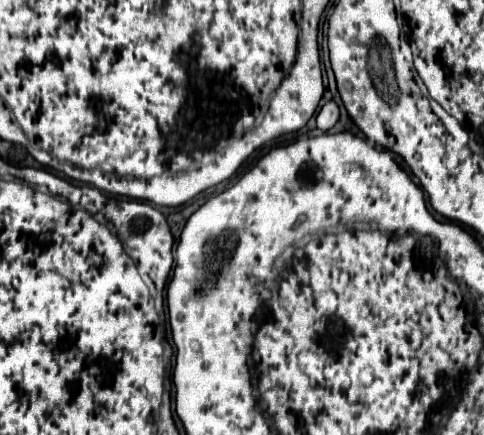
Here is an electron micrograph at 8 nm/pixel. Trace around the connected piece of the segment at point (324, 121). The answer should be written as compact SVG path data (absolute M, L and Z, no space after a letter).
M326 102L322 108L320 108L320 112L318 112L318 116L316 116L316 126L318 126L318 130L322 130L322 132L328 132L336 122L338 122L338 106L336 106L336 102Z

